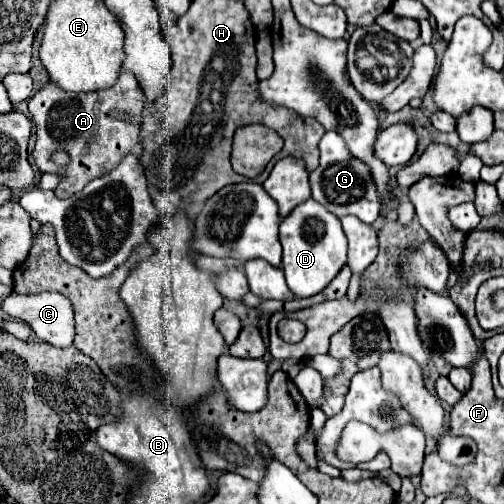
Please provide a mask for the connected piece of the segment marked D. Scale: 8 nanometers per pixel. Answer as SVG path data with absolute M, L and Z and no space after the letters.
M308 198L304 204L298 204L280 222L280 242L284 248L282 270L286 274L288 288L296 298L308 298L322 292L346 264L348 242L340 220L312 198Z

